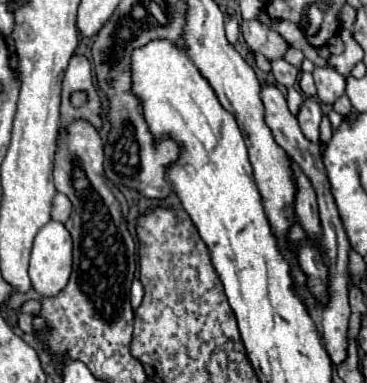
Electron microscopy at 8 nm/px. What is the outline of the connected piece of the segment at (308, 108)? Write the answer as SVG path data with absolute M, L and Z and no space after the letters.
M304 99L296 119L300 123L300 129L302 129L304 137L310 139L312 143L316 143L320 139L320 131L318 131L318 125L320 125L320 119L322 119L320 105L314 99Z

